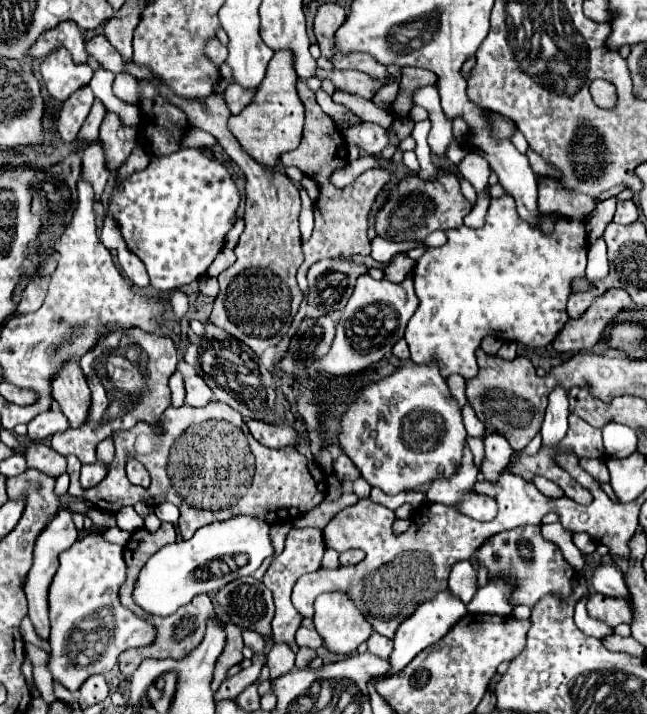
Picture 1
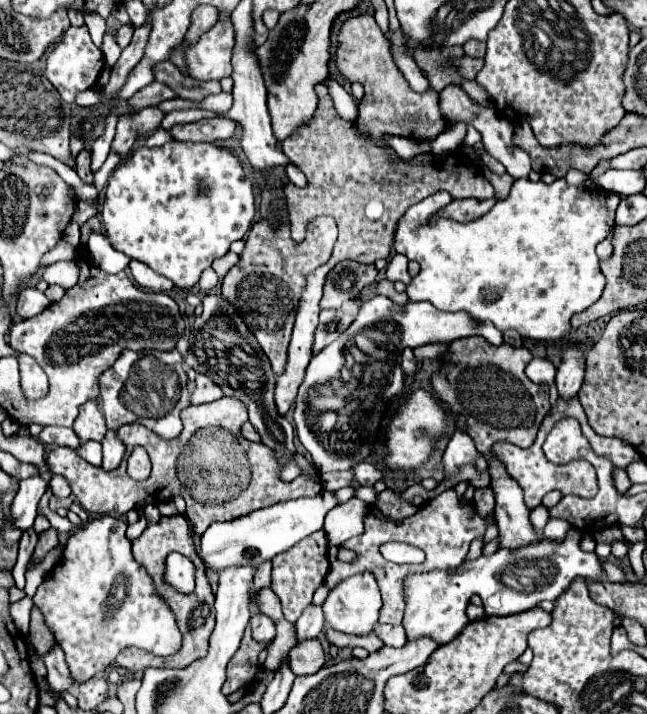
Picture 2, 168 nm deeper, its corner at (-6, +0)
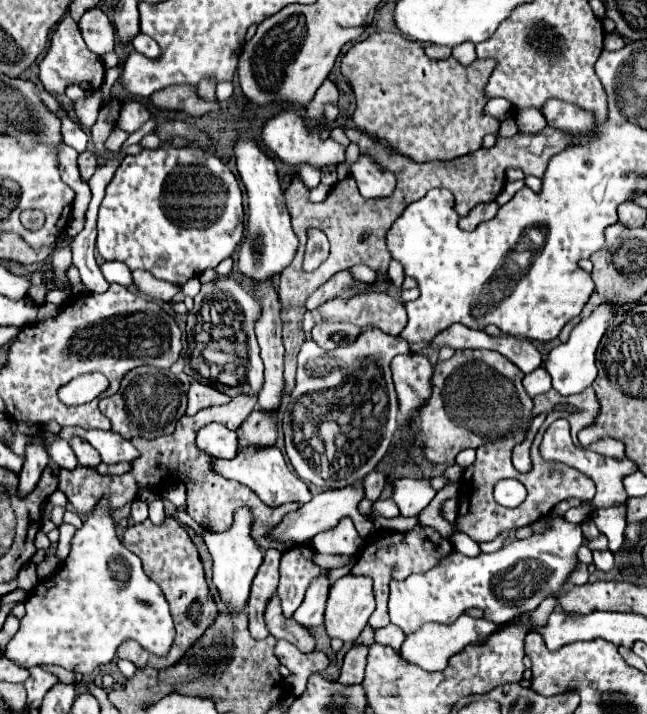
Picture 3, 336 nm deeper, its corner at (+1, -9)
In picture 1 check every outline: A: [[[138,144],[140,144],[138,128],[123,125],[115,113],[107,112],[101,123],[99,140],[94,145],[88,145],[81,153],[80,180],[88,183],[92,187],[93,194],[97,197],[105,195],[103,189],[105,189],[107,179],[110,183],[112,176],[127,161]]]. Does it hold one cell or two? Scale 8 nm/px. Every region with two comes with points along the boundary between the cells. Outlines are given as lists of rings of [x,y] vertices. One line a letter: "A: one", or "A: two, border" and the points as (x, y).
A: two, border (99, 139), (105, 160), (105, 168), (111, 176)

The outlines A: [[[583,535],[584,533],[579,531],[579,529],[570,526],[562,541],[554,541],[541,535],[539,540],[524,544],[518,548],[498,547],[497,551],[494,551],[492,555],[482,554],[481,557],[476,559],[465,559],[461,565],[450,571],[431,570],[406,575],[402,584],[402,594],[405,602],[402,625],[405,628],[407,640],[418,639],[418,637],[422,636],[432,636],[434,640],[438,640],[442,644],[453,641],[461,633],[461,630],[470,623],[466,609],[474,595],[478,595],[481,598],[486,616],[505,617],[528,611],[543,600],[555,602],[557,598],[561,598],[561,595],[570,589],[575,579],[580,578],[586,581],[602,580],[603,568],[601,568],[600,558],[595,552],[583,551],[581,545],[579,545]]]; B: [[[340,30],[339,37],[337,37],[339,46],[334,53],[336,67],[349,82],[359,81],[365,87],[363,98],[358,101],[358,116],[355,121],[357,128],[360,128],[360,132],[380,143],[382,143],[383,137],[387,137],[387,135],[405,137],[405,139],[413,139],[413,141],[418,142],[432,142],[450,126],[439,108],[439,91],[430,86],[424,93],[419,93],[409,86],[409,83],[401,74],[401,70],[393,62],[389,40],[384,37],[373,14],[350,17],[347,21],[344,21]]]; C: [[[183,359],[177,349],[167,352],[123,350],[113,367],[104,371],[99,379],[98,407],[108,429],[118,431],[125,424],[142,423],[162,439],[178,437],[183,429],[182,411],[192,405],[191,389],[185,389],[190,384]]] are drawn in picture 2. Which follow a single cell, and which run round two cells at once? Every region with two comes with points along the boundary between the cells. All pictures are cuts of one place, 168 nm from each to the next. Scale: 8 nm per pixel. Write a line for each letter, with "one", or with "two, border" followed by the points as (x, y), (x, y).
A: one
B: one
C: one

